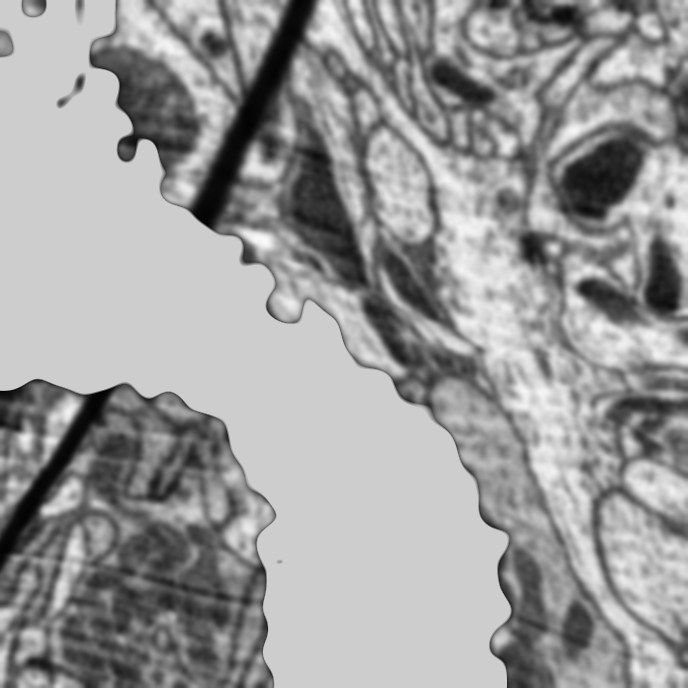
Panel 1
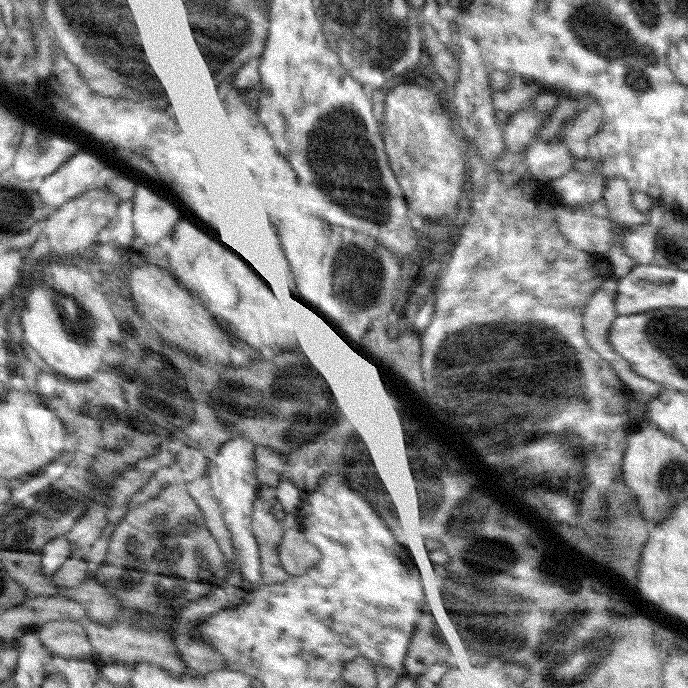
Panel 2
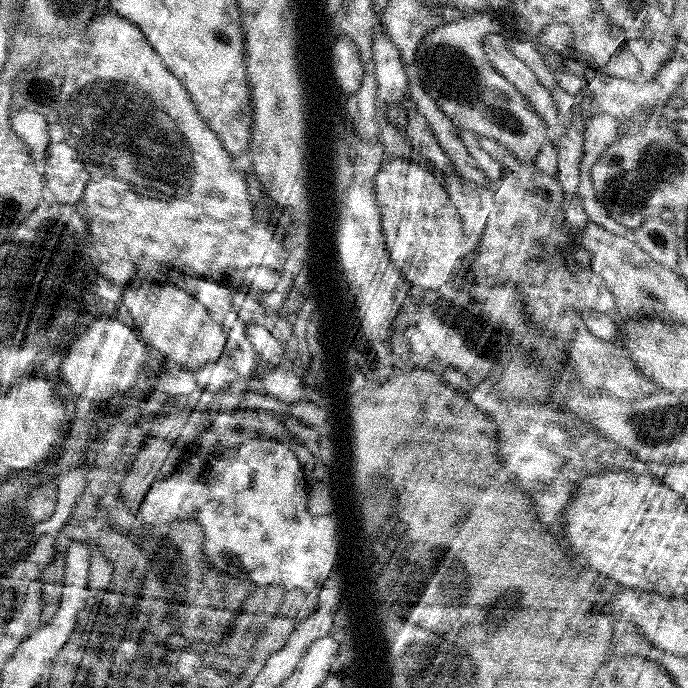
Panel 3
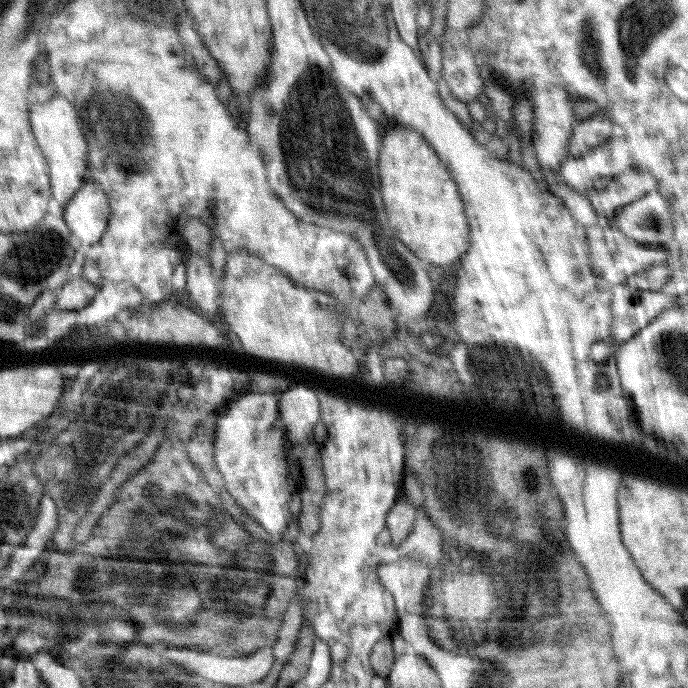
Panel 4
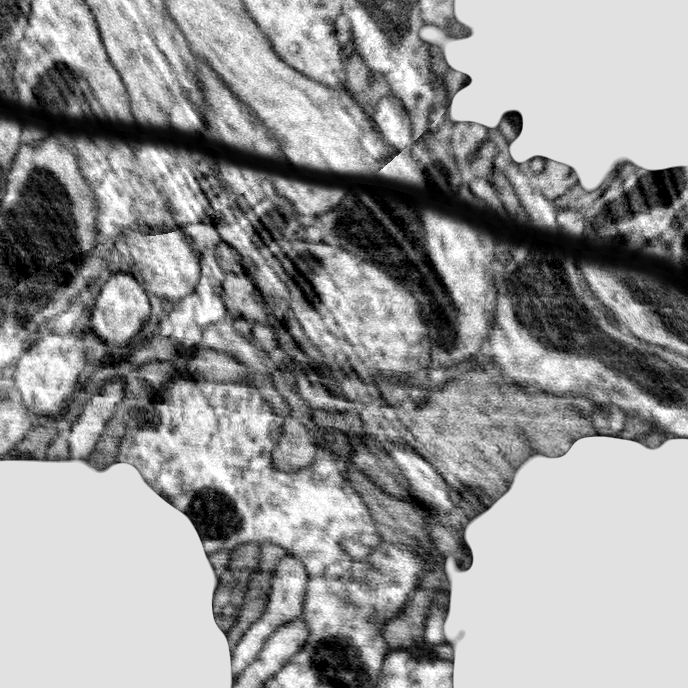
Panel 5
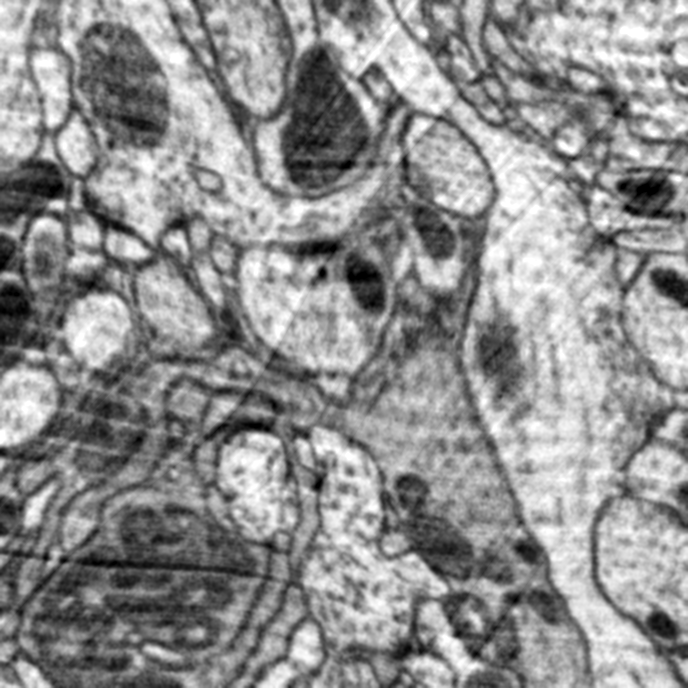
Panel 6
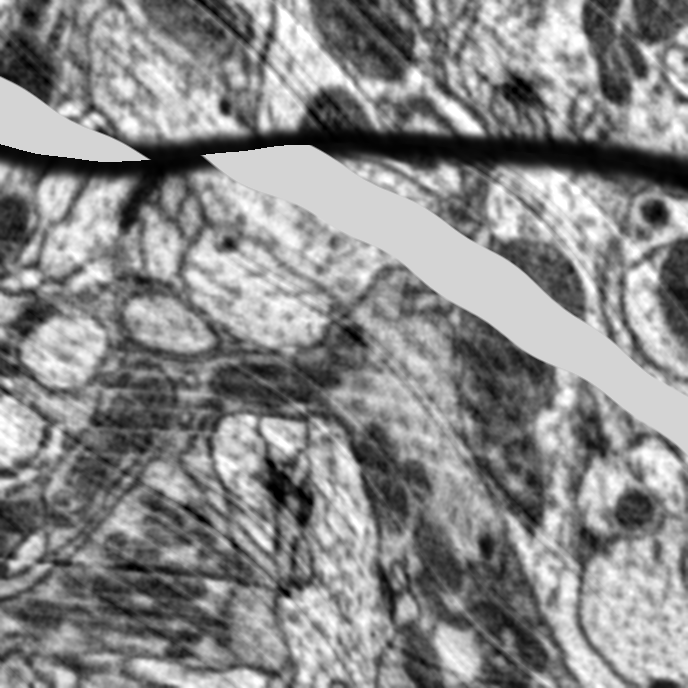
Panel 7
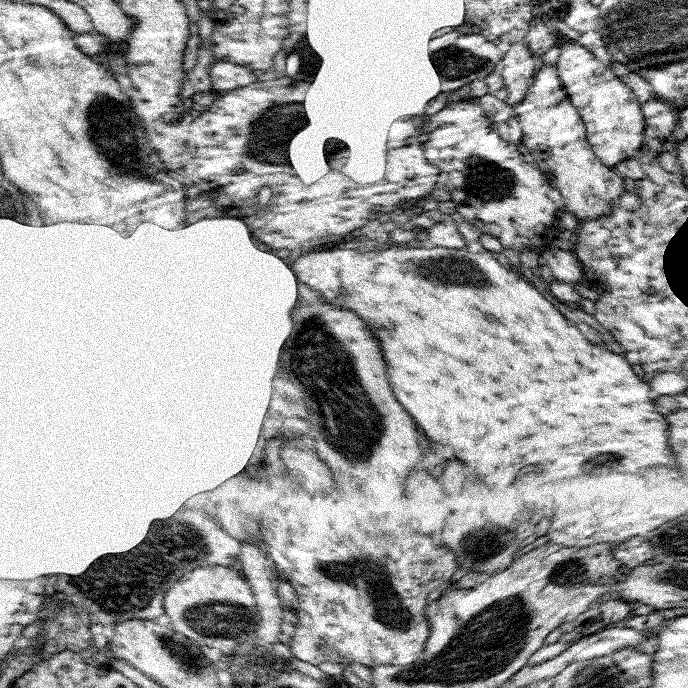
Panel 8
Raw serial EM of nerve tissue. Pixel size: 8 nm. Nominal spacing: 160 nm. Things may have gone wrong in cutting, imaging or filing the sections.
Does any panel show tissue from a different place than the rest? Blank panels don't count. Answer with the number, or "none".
8

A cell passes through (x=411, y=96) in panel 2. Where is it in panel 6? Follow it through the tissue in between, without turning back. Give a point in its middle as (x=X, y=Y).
(x=447, y=169)

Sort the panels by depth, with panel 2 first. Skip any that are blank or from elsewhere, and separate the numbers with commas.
2, 7, 4, 6, 1, 3, 5

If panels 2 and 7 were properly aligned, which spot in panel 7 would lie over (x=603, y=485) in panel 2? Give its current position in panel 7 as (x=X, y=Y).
(x=555, y=520)

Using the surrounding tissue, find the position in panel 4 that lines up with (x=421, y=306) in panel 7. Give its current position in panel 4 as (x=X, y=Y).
(x=420, y=351)

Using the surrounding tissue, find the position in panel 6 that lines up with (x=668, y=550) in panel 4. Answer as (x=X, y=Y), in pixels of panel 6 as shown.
(x=645, y=588)

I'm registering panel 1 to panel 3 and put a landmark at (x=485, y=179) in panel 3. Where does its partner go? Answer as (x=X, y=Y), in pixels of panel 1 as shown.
(x=463, y=158)

